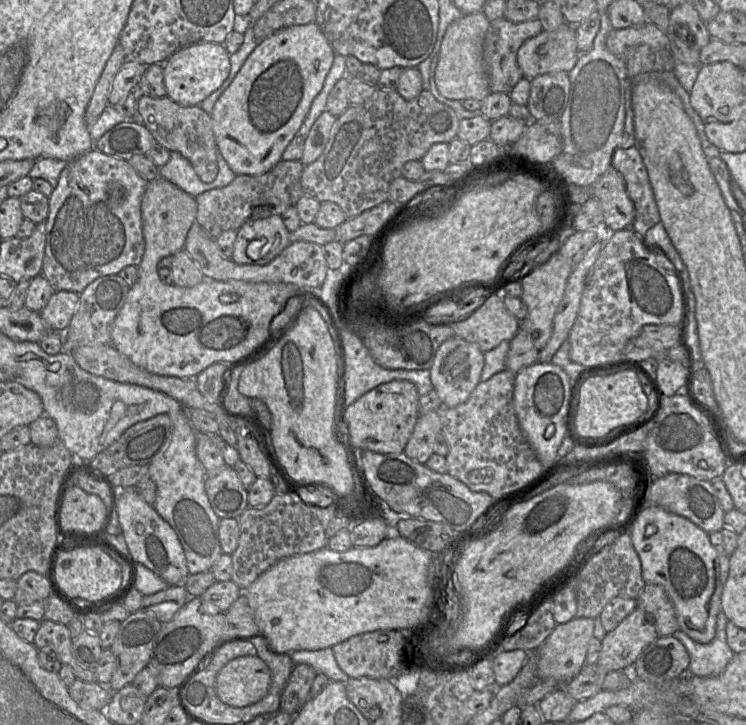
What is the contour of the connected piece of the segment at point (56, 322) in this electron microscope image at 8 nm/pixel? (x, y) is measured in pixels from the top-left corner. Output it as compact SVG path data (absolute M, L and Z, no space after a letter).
M55 291L40 311L44 323L52 330L64 333L77 311L80 294L72 291Z

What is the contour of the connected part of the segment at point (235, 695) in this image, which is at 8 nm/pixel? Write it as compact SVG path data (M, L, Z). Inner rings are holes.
M240 656L219 672L215 691L217 697L232 707L246 707L261 701L271 686L267 664L256 656Z

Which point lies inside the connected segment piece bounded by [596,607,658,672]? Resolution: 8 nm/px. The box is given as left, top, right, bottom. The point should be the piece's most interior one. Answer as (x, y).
(620, 648)

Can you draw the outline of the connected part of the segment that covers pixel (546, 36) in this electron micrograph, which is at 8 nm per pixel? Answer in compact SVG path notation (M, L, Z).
M564 22L554 31L542 30L538 35L523 42L517 52L517 64L523 77L531 80L538 75L554 72L570 72L578 61L575 25Z

